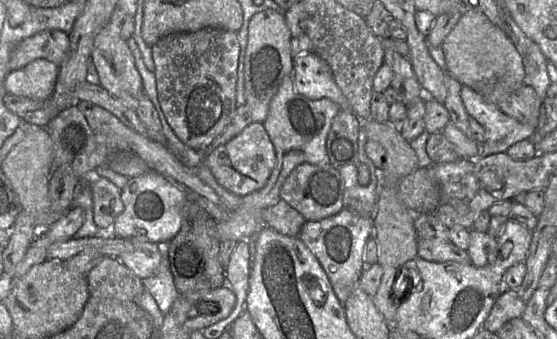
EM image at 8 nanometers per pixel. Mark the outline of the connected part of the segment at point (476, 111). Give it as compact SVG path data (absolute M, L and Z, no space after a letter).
M462 85L460 96L467 113L479 122L485 131L484 141L479 144L479 157L504 153L513 144L532 140L537 135L537 127L521 123L505 114L472 88Z

